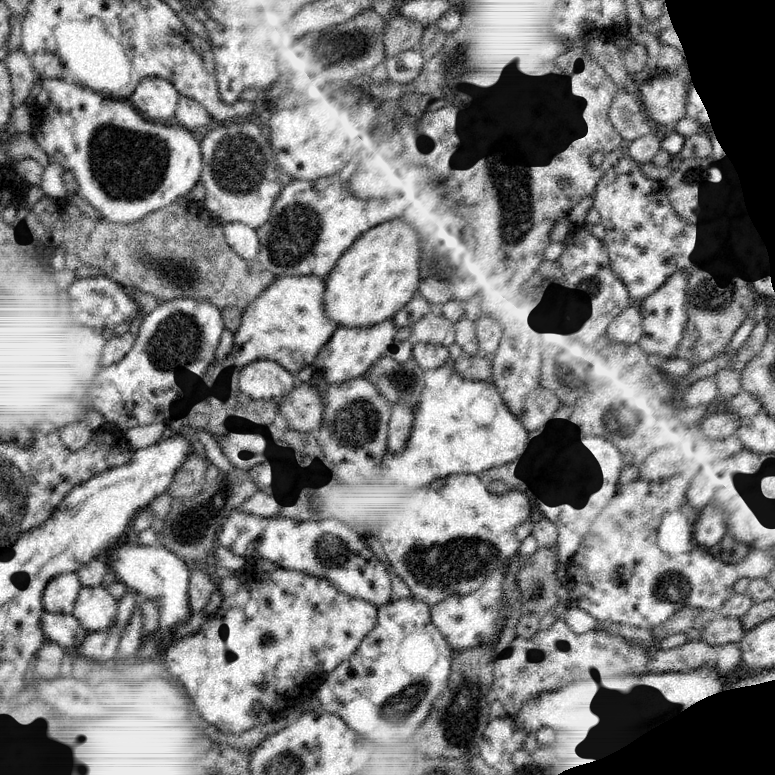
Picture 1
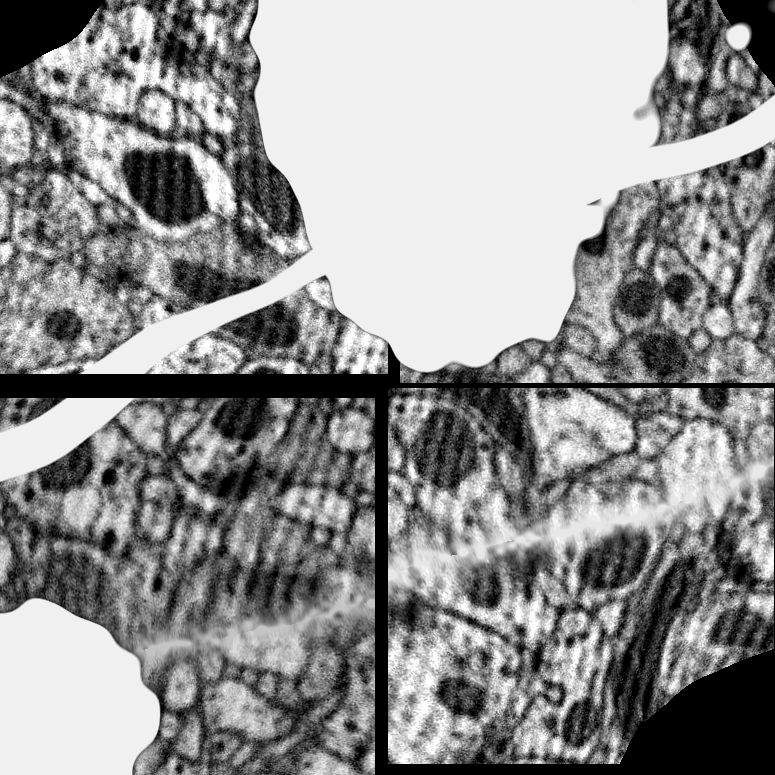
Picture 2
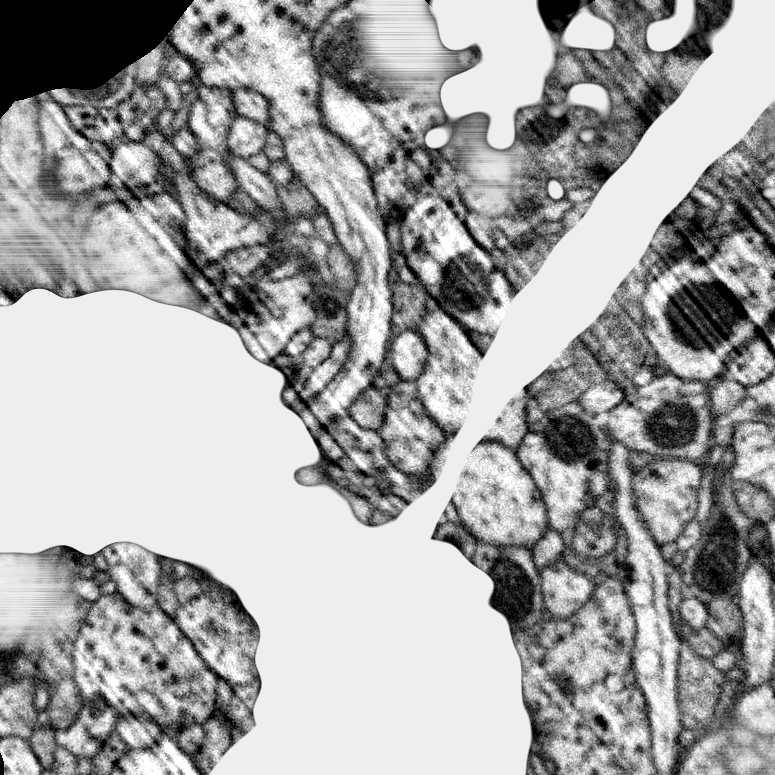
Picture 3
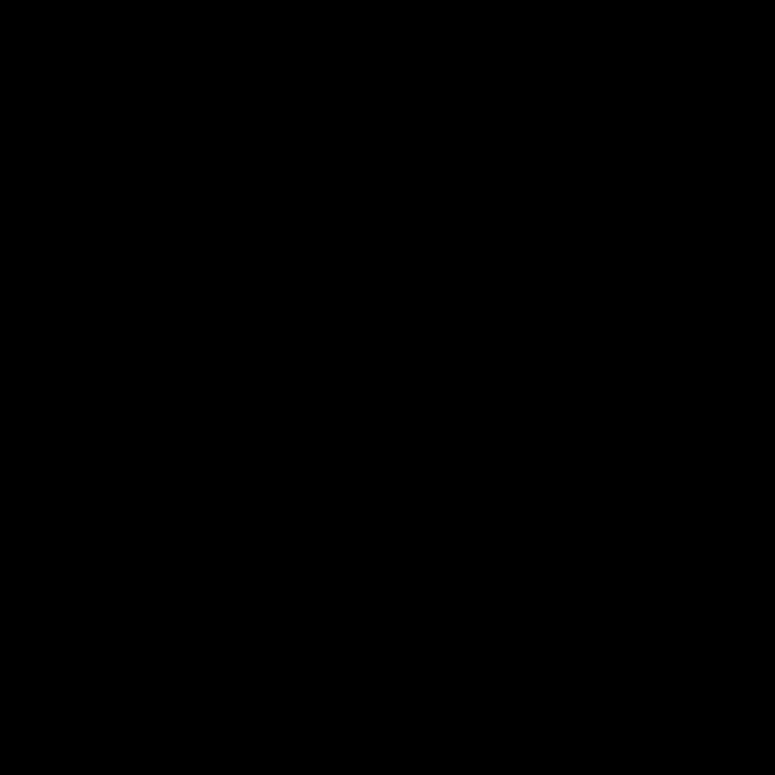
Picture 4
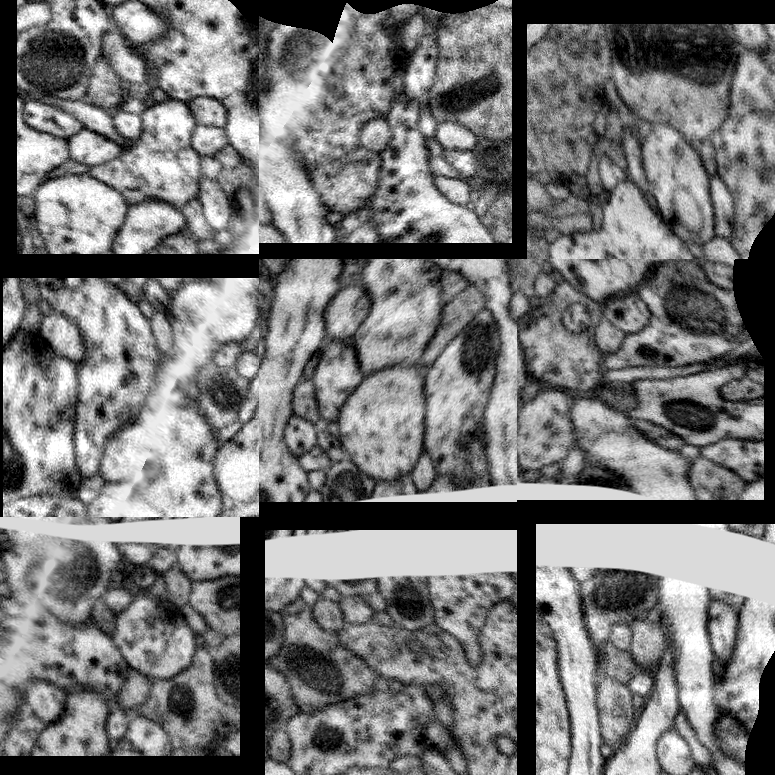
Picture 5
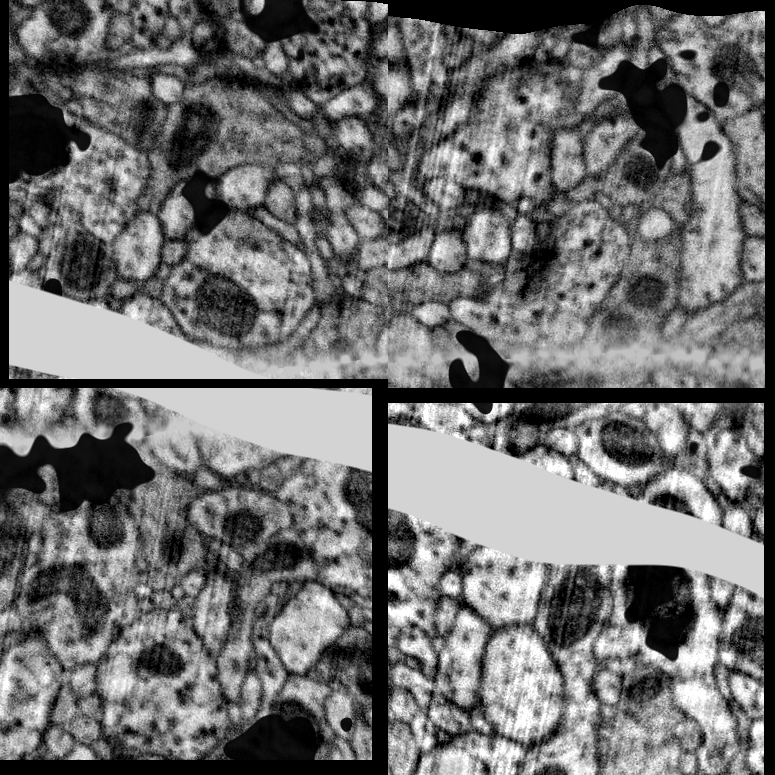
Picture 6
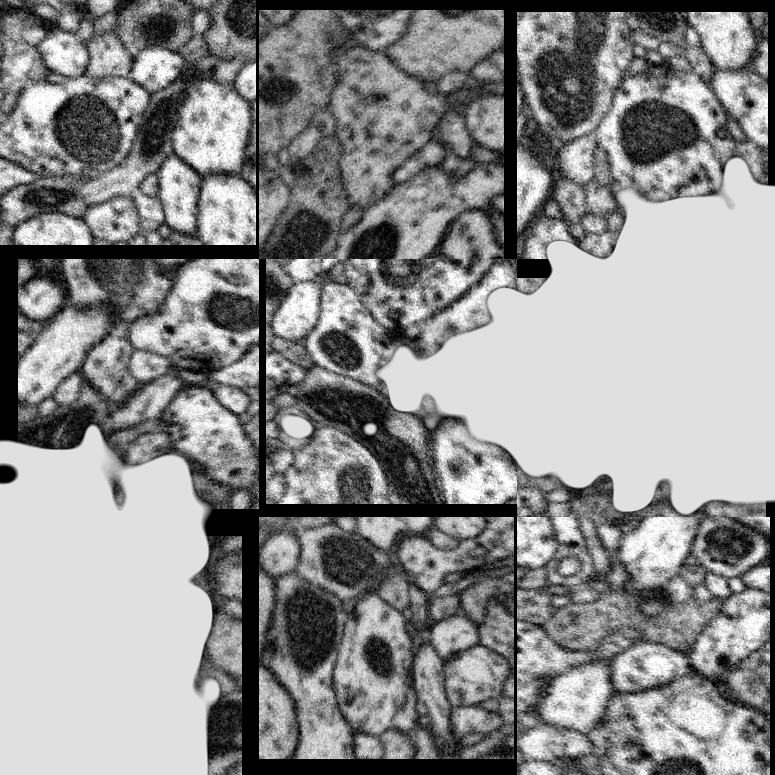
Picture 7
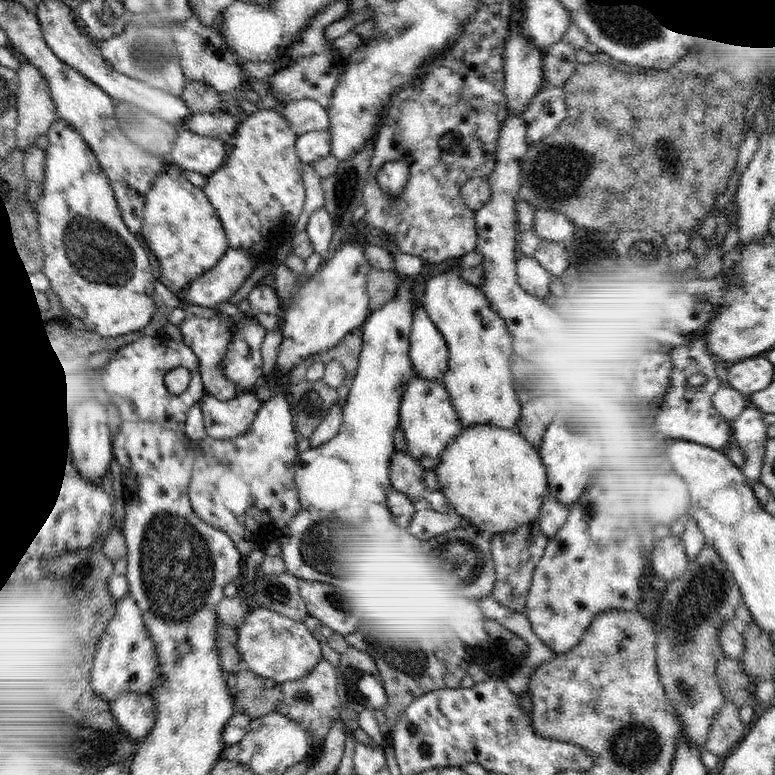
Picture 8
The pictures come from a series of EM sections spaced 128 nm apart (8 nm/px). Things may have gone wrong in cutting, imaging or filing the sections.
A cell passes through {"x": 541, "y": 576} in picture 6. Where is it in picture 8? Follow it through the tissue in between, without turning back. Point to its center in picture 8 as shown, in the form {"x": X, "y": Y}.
{"x": 480, "y": 382}

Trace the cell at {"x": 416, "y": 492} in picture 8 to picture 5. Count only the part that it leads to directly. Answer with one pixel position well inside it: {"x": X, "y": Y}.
{"x": 305, "y": 401}

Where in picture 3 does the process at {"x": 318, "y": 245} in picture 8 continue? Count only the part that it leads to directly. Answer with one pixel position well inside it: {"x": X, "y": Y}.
{"x": 258, "y": 185}

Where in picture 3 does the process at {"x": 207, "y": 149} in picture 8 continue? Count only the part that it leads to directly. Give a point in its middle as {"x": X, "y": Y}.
{"x": 134, "y": 166}

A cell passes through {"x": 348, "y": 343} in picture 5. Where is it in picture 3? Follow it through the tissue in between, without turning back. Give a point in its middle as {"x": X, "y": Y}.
{"x": 410, "y": 433}

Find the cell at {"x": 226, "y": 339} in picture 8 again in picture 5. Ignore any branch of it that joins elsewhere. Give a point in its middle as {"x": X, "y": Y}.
{"x": 60, "y": 333}

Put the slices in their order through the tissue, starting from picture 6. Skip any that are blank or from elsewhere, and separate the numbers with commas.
6, 7, 2, 1, 3, 5, 8

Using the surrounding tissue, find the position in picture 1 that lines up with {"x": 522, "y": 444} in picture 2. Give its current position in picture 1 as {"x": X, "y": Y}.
{"x": 427, "y": 434}

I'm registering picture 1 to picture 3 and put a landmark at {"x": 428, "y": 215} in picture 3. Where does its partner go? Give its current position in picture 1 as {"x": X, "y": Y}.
{"x": 121, "y": 401}

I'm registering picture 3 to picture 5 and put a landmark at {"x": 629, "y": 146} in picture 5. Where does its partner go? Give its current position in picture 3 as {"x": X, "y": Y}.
{"x": 741, "y": 172}

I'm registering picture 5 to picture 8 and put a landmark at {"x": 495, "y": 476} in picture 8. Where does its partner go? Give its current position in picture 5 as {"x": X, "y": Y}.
{"x": 385, "y": 405}

